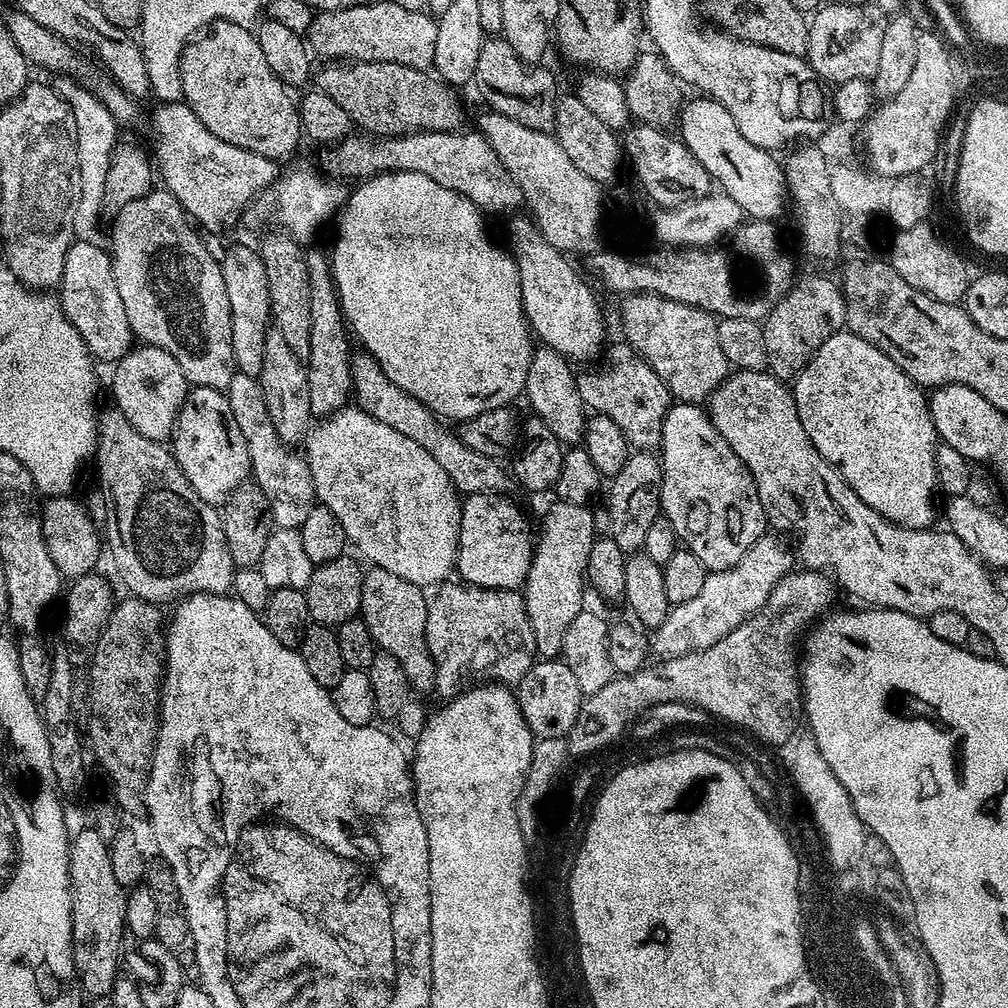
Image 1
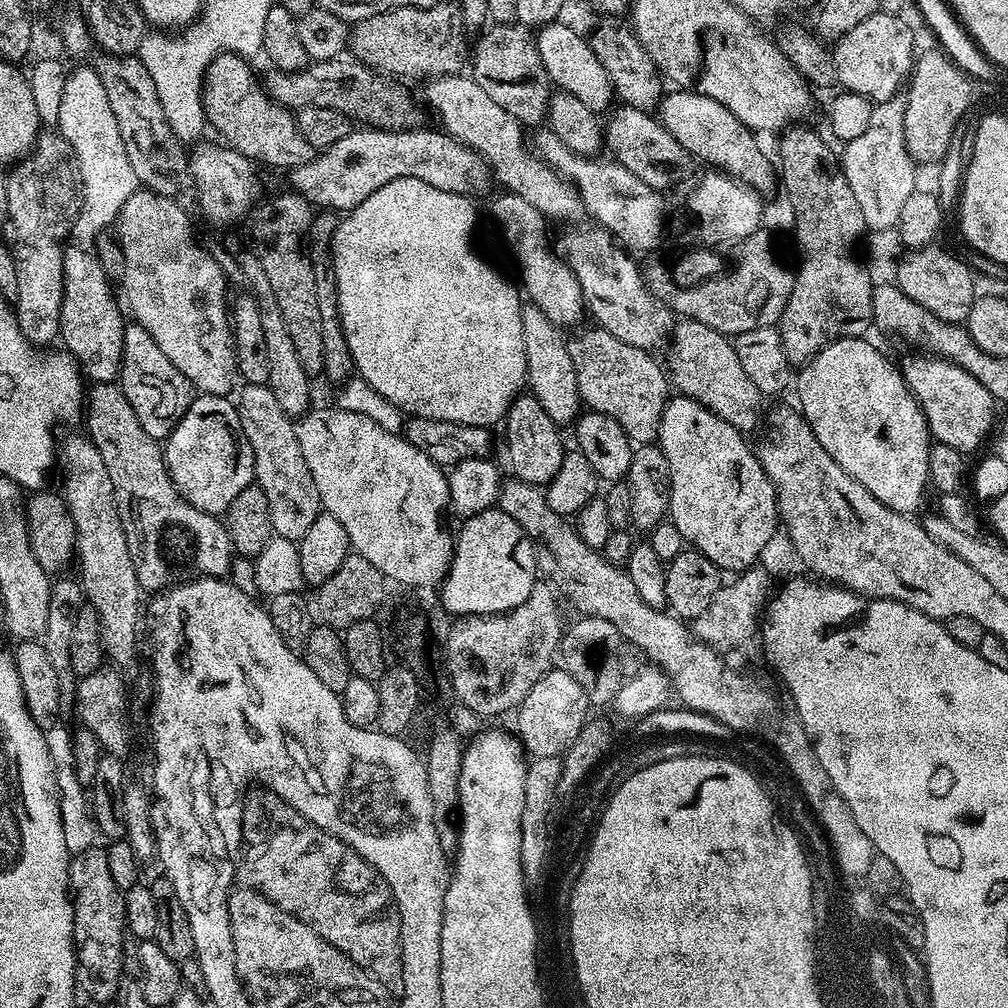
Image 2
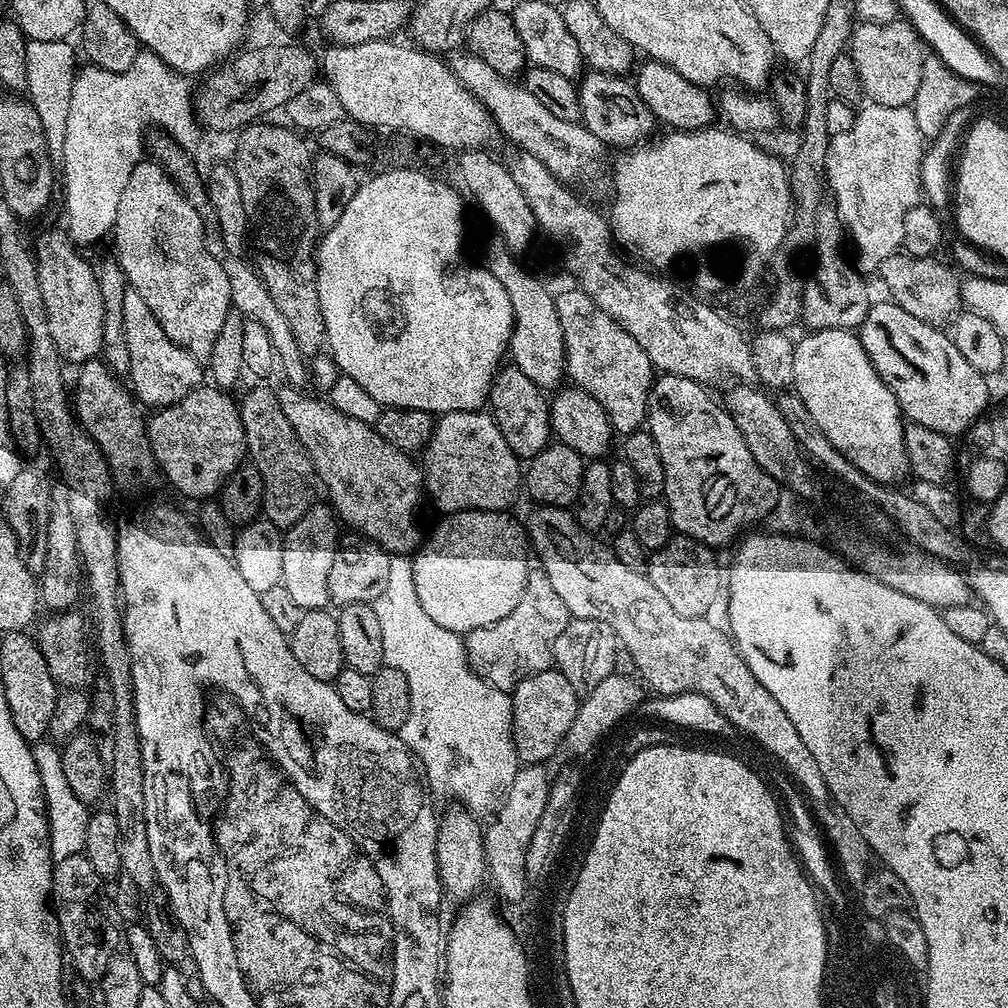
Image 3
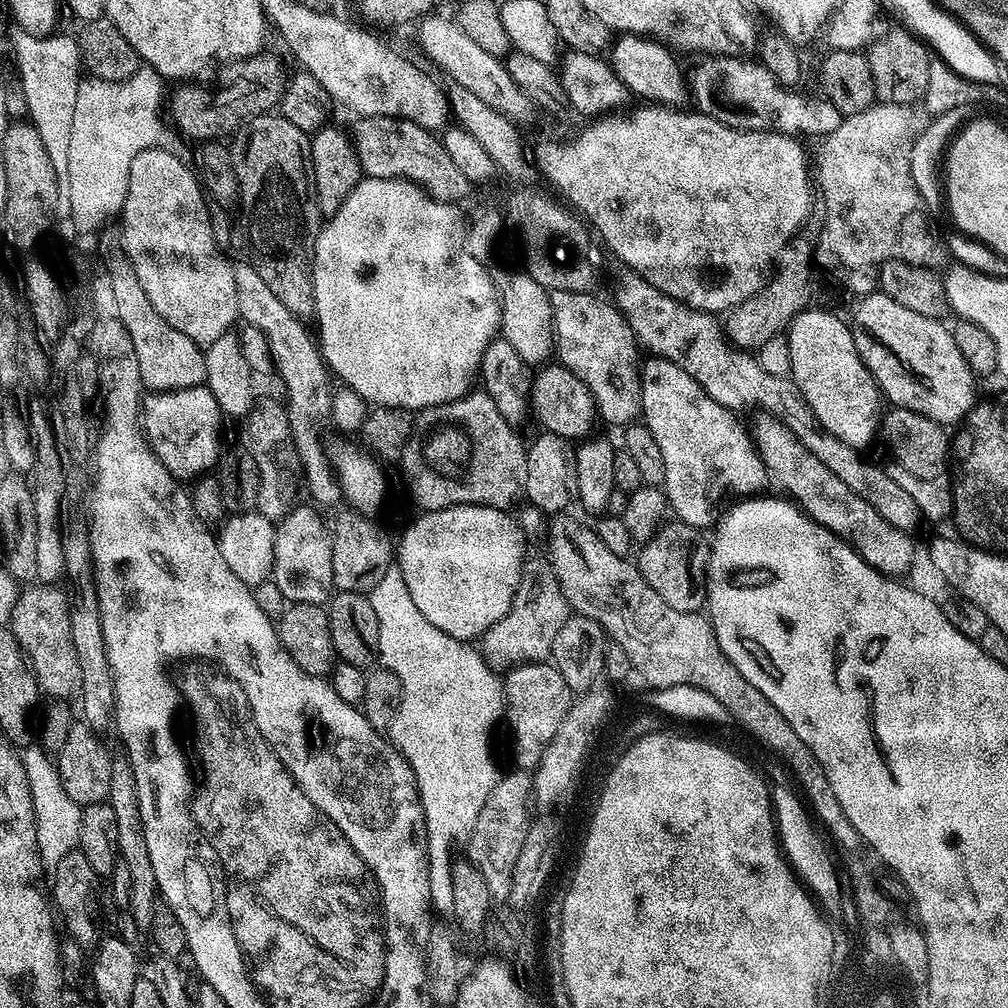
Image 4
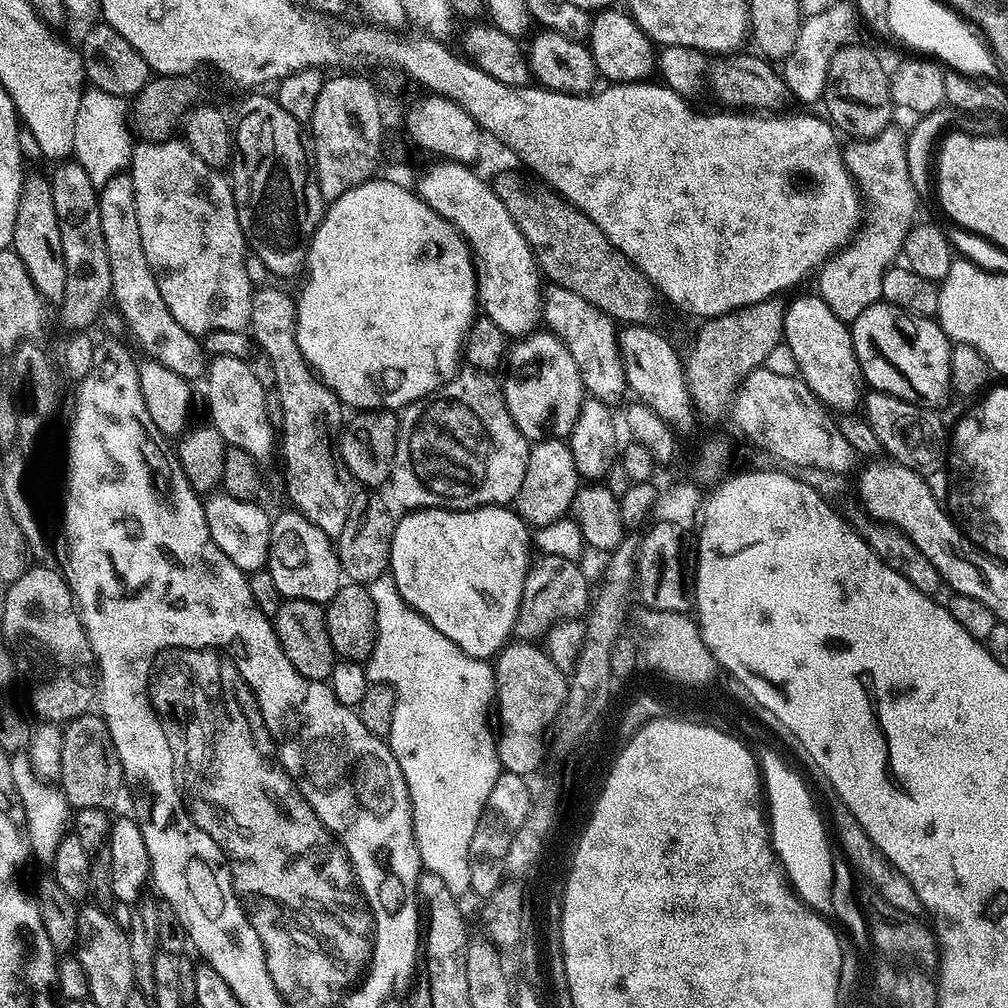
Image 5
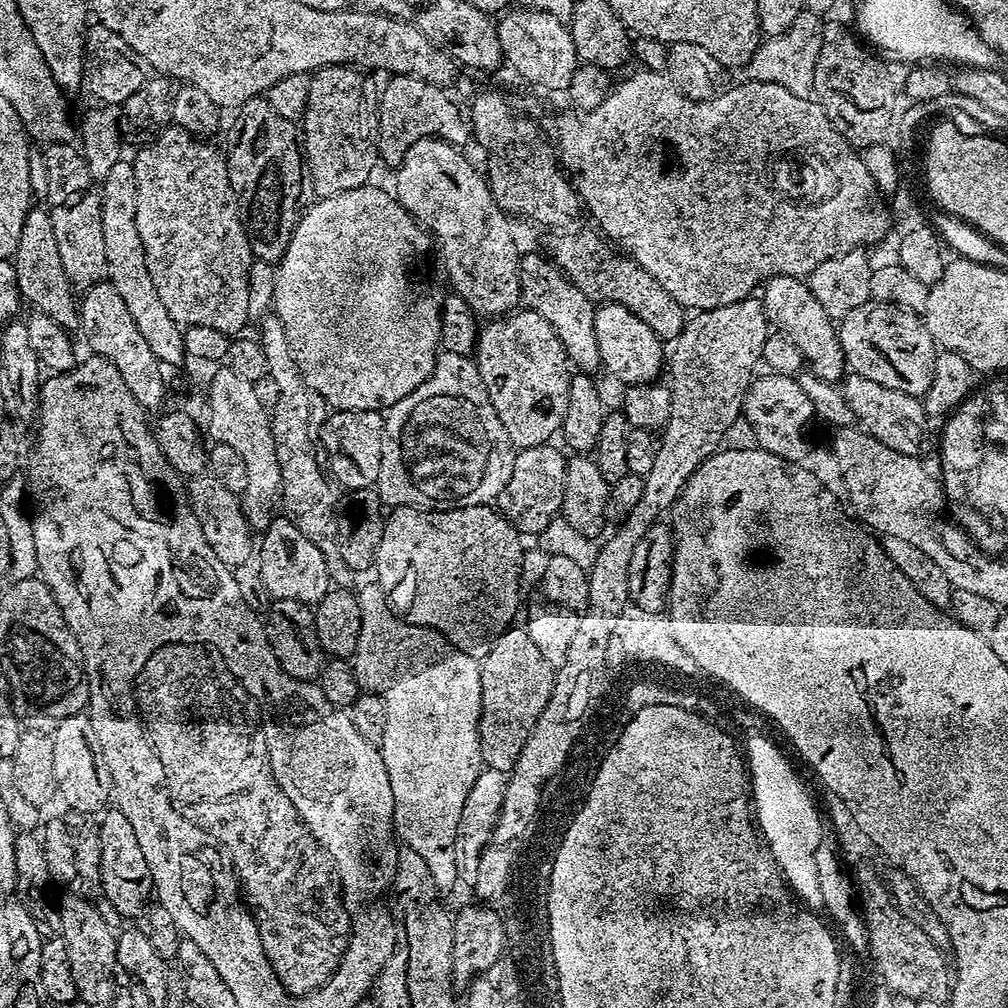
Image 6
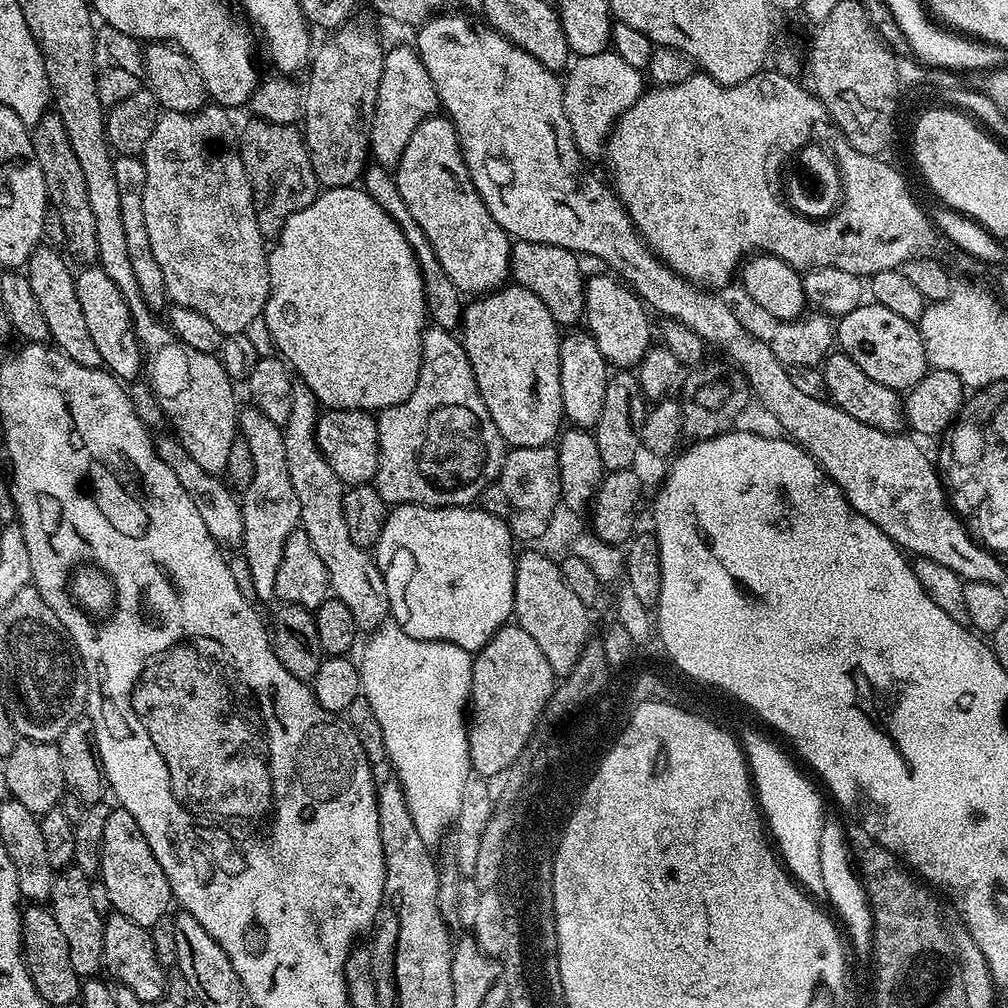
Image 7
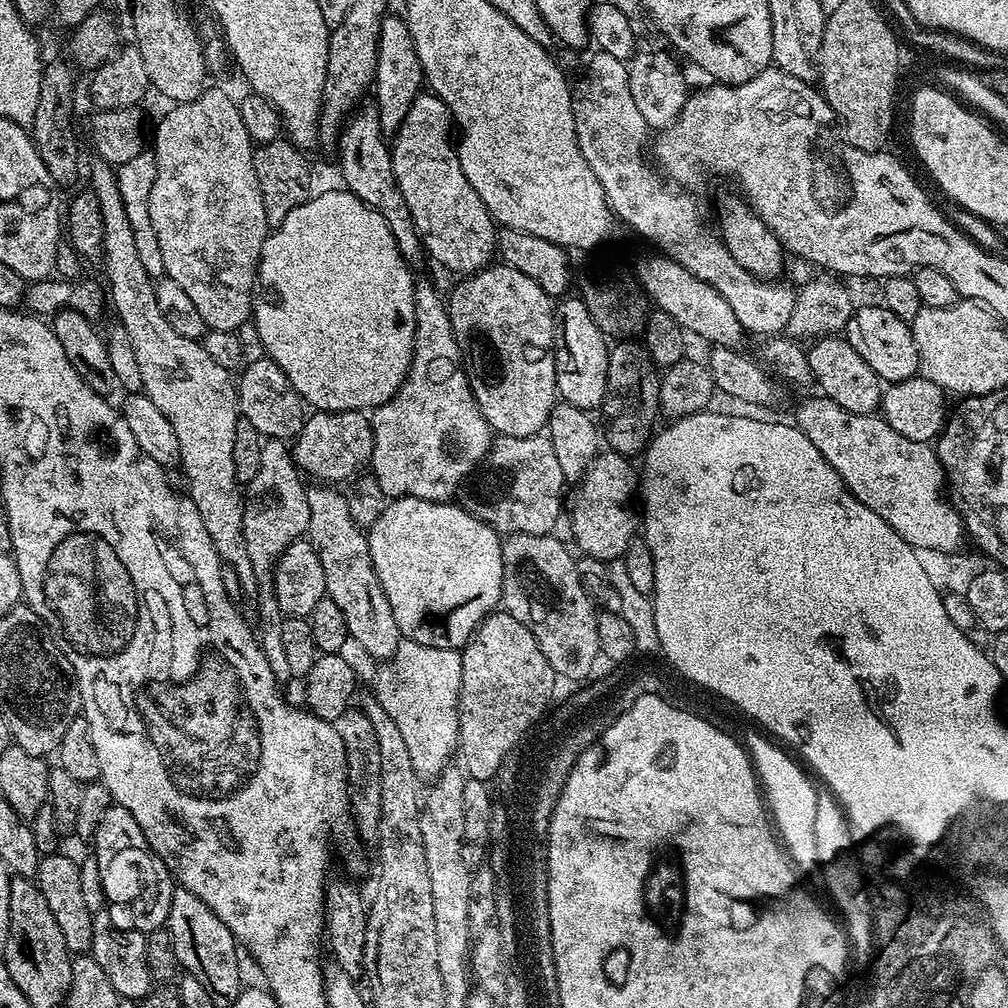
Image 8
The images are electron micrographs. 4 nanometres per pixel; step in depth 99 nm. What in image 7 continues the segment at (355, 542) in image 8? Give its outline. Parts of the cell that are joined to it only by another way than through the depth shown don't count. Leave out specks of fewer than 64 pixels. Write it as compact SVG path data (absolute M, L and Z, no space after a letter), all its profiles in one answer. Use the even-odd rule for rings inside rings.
M303 382L293 383L290 418L282 429L285 438L286 465L293 482L300 507L299 527L310 538L310 546L322 558L322 566L328 571L328 587L335 599L346 602L350 614L354 614L357 629L375 630L389 619L388 595L384 585L381 565L372 564L369 549L359 548L350 538L350 530L344 517L346 485L330 470L330 462L322 454L316 441L316 422L322 408L315 394Z

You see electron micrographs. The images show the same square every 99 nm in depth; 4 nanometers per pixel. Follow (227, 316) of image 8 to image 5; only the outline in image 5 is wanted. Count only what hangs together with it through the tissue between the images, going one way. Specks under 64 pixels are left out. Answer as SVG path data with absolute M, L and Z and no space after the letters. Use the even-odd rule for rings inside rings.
M180 138L137 143L132 150L130 175L142 250L162 294L162 302L166 302L170 314L174 314L178 326L197 338L222 330L245 331L250 318L254 283L246 276L246 245L238 226L229 177L202 162L202 158L198 158L198 154L194 154Z

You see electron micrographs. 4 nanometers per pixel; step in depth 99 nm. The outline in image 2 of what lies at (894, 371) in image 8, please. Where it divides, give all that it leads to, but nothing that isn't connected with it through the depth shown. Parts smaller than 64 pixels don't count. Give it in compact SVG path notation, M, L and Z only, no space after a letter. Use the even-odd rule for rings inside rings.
M916 354L902 364L904 380L924 411L924 421L933 441L951 448L967 450L984 436L984 416L988 416L994 407L992 395L966 370L947 358L935 354Z

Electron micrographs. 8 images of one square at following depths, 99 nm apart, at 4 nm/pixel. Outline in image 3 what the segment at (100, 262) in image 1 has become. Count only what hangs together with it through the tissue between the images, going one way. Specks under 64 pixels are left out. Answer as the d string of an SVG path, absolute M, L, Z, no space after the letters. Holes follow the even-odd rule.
M64 226L50 229L34 244L38 286L42 286L42 302L46 302L50 338L54 338L54 346L58 346L61 357L69 365L79 366L101 355L106 299L100 293L100 284L91 266L75 251L79 252L73 247L72 235Z

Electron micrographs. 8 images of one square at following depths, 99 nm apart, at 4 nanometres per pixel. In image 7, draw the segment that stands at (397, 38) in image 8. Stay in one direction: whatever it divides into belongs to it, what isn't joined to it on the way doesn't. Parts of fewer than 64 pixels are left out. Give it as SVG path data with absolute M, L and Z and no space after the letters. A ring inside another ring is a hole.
M389 47L384 54L381 82L378 85L376 112L373 114L372 129L369 134L370 156L375 163L392 170L406 150L410 134L427 116L433 115L441 107L434 82L421 62L415 47Z

